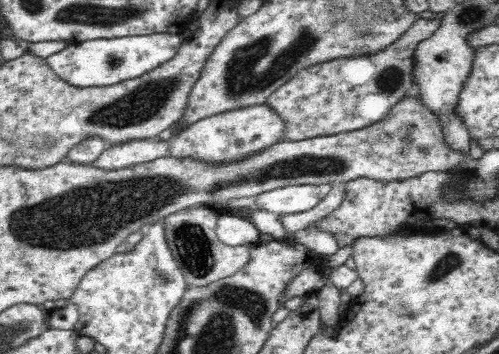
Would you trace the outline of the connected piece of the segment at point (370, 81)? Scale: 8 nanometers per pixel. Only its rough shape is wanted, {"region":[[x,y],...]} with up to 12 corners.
{"region":[[418,22],[373,55],[302,69],[265,100],[286,140],[377,123],[414,86]]}

